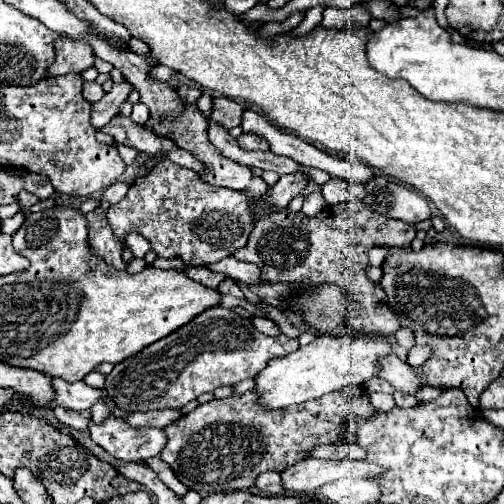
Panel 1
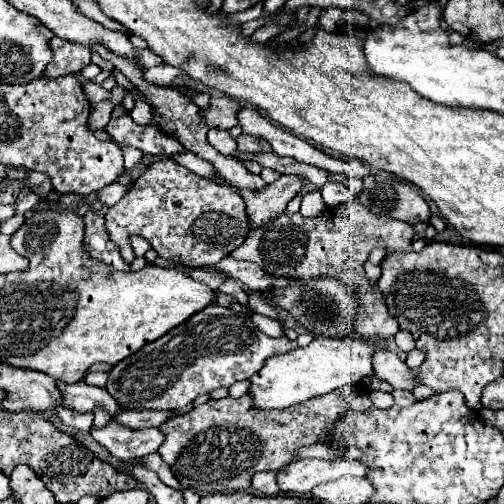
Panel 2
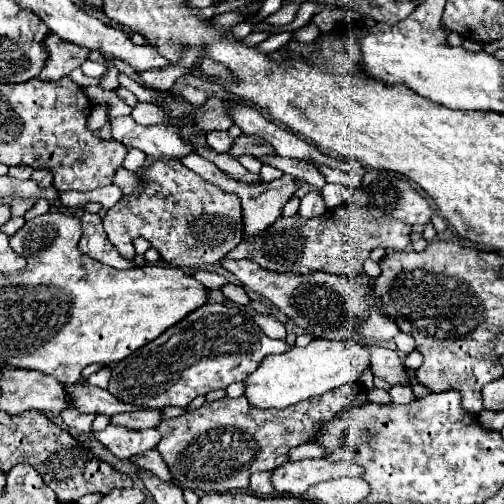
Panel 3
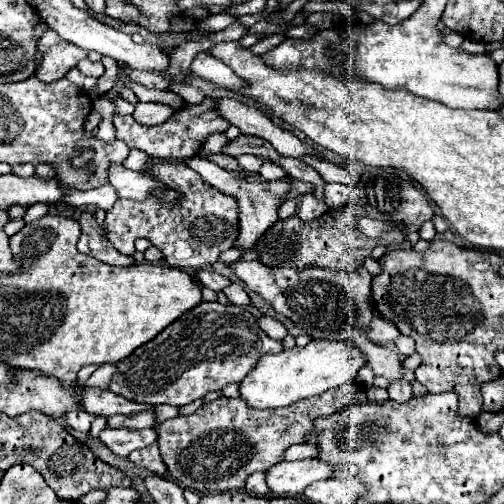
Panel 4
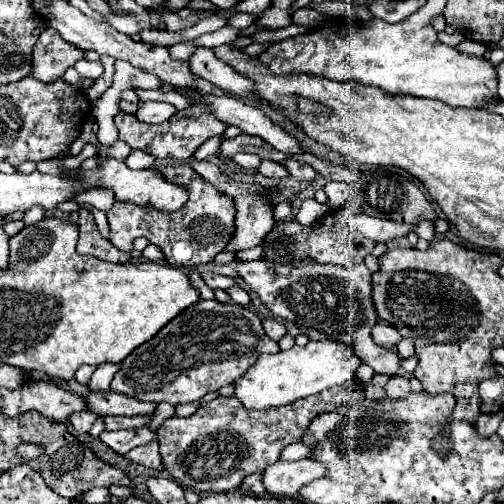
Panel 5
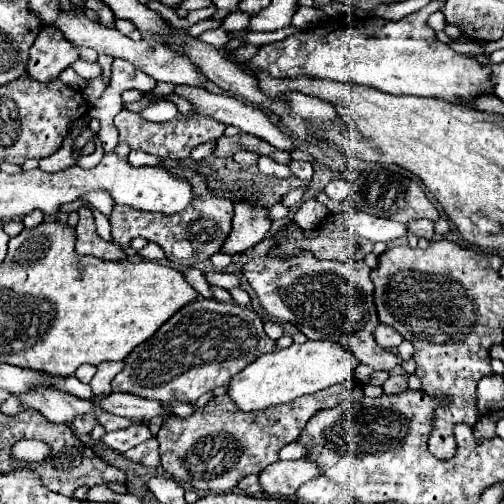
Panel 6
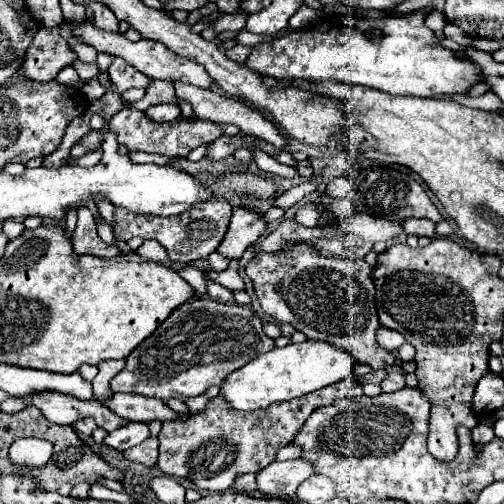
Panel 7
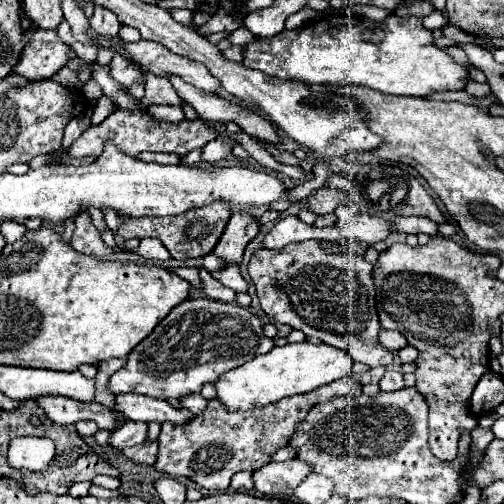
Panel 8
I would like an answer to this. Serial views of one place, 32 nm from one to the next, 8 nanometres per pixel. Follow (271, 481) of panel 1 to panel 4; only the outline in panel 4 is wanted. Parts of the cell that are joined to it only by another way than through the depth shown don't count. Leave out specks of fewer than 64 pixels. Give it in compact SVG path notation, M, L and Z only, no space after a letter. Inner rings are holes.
M254 472L252 476L248 476L246 486L244 486L244 492L248 492L248 494L252 492L256 496L266 496L270 490L268 490L268 486L264 482L264 472Z

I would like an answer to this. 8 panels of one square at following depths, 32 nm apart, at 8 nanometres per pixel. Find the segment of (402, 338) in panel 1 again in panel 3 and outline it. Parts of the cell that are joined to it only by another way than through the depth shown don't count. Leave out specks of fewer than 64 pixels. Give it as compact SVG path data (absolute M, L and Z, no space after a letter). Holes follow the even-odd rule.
M400 332L400 334L394 338L394 342L396 342L396 346L398 346L398 350L400 350L402 354L414 352L414 340L412 340L412 336L406 336L406 334Z

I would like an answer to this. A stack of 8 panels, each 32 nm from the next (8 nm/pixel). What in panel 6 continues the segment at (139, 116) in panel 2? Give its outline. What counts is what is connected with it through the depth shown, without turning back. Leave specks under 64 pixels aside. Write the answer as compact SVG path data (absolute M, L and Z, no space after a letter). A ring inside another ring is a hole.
M162 100L162 102L150 104L140 114L142 114L142 118L146 118L150 122L168 122L168 120L172 120L178 114L178 108L172 102L164 102Z

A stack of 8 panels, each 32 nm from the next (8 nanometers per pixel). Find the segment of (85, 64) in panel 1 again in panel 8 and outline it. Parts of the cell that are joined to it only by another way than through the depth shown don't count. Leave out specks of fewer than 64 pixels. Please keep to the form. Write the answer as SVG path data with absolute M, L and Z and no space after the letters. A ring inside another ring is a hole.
M36 30L20 54L20 64L16 64L12 72L26 80L50 78L68 62L68 58L70 48L58 38L56 30Z

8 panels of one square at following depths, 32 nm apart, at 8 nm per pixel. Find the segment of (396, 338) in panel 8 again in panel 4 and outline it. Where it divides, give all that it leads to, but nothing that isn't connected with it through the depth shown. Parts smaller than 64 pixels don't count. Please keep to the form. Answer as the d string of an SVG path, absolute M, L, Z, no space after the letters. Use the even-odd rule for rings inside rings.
M374 316L370 328L368 328L368 338L376 344L382 344L382 346L388 346L392 342L396 342L396 338L400 336L398 328L388 322L388 320L382 320L380 316Z

